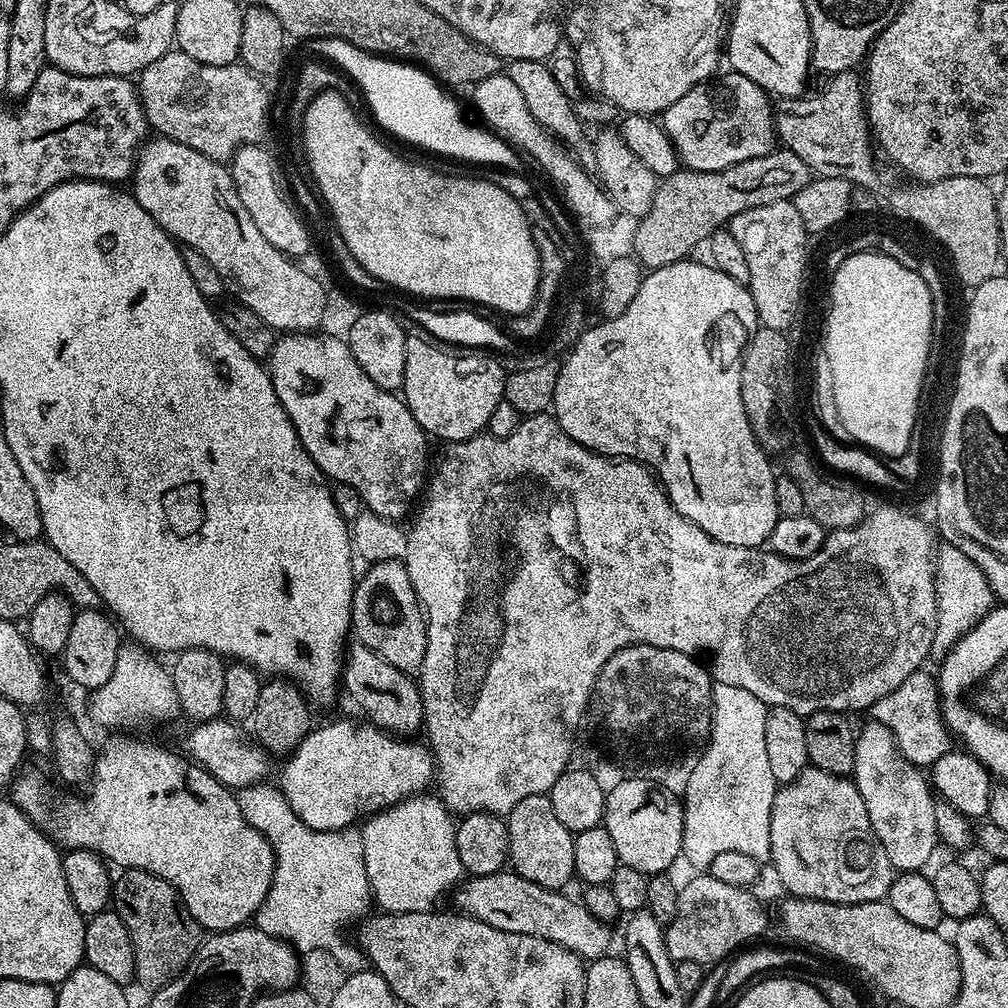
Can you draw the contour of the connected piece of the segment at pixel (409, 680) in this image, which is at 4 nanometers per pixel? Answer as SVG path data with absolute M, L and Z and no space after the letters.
M359 642L347 645L346 655L342 661L342 688L348 691L350 699L356 700L357 706L368 715L365 717L377 728L383 728L385 732L391 732L400 738L408 738L416 734L412 732L421 731L424 723L424 703L417 681L409 673L390 666L390 662L386 662L386 658L370 650L370 646Z

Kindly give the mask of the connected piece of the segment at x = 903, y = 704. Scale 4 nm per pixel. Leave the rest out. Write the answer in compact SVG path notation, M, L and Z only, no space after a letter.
M927 670L910 674L898 690L890 690L870 709L871 719L886 726L894 734L898 750L914 765L930 766L942 758L942 754L953 751L954 737L944 725L944 716L940 713L940 689L935 675Z

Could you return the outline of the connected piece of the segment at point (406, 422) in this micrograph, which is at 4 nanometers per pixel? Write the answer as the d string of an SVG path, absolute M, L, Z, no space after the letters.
M284 334L277 339L276 345L272 348L272 355L266 361L266 367L269 376L272 377L274 390L278 394L278 402L282 402L282 406L286 410L286 414L290 418L290 422L294 426L298 438L302 442L302 446L310 454L310 458L314 463L320 467L321 472L328 477L329 481L335 482L336 484L354 486L354 490L358 490L360 501L364 503L367 511L378 514L387 520L403 521L403 516L406 515L405 517L407 517L410 509L417 503L418 497L421 495L422 489L425 487L430 475L430 460L428 464L429 437L422 430L422 426L418 426L414 414L410 414L408 405L404 403L403 399L396 392L387 392L385 388L380 388L374 382L370 382L366 370L362 370L362 366L358 366L354 354L348 349L347 339L340 337L339 340L336 336L320 335Z

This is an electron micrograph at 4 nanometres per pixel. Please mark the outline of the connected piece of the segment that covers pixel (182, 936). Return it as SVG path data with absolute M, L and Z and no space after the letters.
M125 868L119 874L114 880L111 903L122 922L126 922L134 946L135 983L147 990L161 988L180 975L196 955L202 943L202 929L184 909L178 890L170 882L141 868Z

